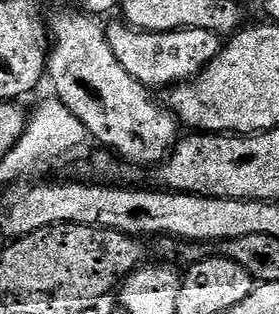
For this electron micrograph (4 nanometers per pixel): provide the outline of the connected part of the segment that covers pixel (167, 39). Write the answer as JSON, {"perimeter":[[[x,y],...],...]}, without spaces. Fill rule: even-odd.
{"perimeter":[[[117,24],[106,29],[111,53],[115,56],[116,63],[128,71],[132,79],[147,87],[173,87],[191,80],[220,51],[219,36],[203,29],[181,29],[175,33],[139,33],[125,24]]]}

